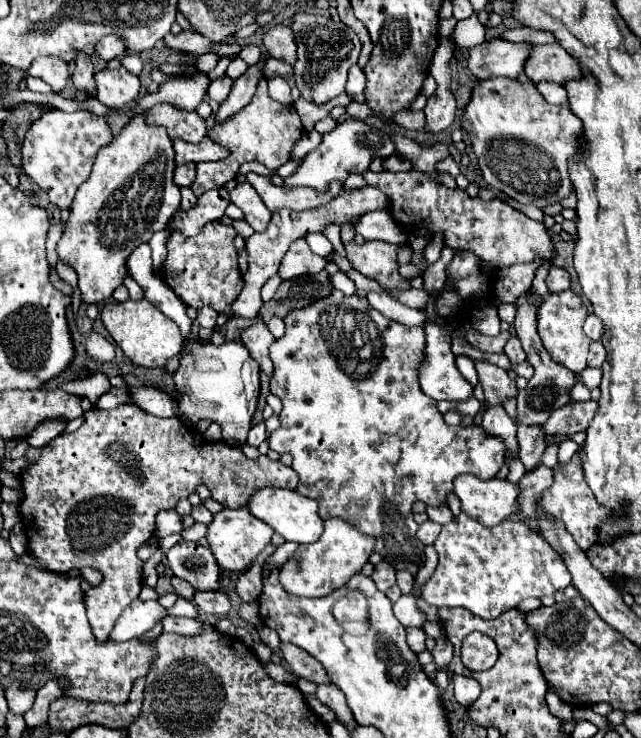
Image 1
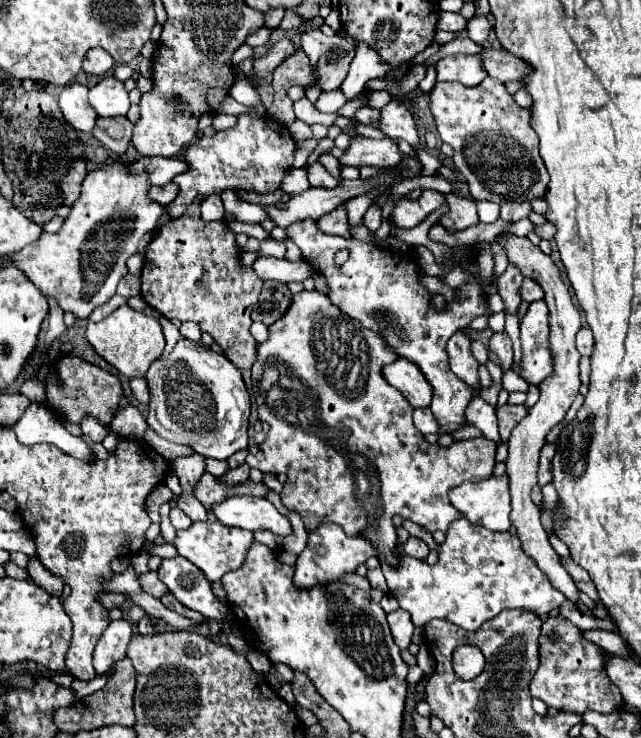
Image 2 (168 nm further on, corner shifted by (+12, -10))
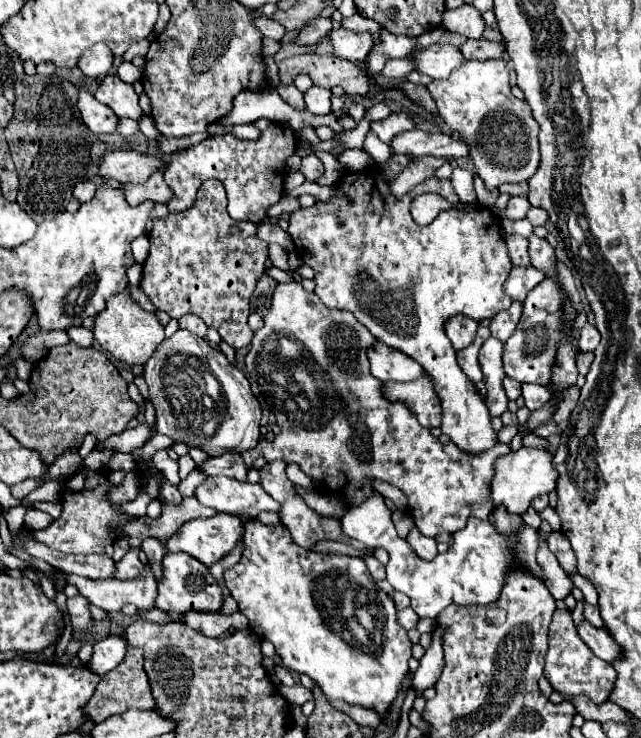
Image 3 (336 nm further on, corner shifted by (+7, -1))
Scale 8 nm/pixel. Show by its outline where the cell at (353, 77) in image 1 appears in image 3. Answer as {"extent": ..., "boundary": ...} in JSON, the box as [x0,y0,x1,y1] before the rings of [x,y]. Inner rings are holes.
{"extent":[305,86,331,114],"boundary":[[[313,86],[305,92],[305,104],[307,110],[311,114],[329,114],[329,106],[331,106],[331,90],[329,88],[321,88],[321,86]]]}

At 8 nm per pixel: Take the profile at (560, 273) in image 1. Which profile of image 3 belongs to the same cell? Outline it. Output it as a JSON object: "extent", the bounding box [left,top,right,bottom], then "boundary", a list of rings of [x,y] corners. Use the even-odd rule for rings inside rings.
{"extent":[505,266,545,300],"boundary":[[[515,266],[509,272],[509,278],[505,280],[505,294],[509,294],[511,300],[525,300],[525,296],[539,284],[543,282],[545,274],[541,274],[541,270],[527,266],[527,268],[519,268]]]}

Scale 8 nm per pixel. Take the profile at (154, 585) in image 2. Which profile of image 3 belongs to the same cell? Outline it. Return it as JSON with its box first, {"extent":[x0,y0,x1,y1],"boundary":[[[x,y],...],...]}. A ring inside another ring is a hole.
{"extent":[115,548,145,580],"boundary":[[[131,548],[129,554],[127,554],[121,562],[117,562],[115,578],[121,578],[121,580],[133,580],[133,578],[137,578],[137,576],[141,574],[143,568],[145,568],[145,566],[139,562],[139,558],[137,558],[137,550]]]}

